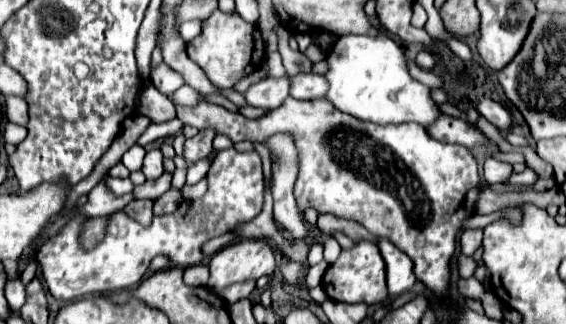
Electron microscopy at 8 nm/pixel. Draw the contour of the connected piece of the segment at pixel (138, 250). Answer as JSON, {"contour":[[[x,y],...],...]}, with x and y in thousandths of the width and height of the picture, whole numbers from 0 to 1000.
{"contour":[[[412,454],[383,472],[366,534],[369,590],[348,620],[323,620],[302,664],[270,670],[270,694],[249,701],[228,676],[217,651],[196,664],[186,738],[164,769],[147,769],[140,725],[147,713],[150,670],[133,670],[115,707],[90,731],[69,775],[65,806],[72,818],[87,904],[104,929],[129,929],[161,904],[193,904],[228,892],[242,880],[274,787],[299,787],[316,824],[348,818],[359,806],[355,756],[383,725],[412,713],[426,682],[443,682],[465,639],[465,528],[454,466],[422,472]]]}

